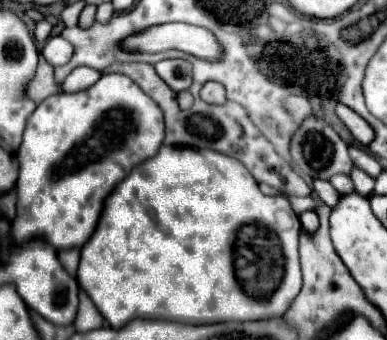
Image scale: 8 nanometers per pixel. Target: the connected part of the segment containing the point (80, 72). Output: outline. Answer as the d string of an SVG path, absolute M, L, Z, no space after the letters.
M75 68L63 82L61 90L63 92L81 92L93 86L101 78L101 72L91 70L91 68Z

